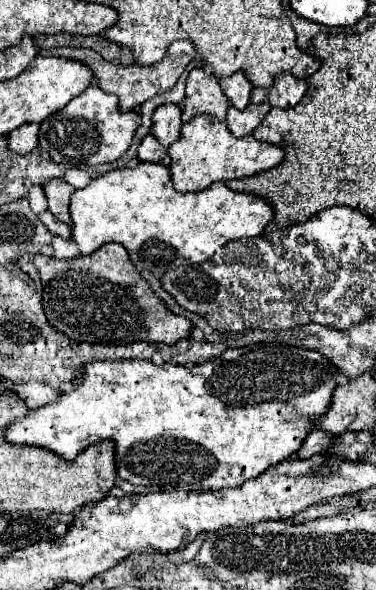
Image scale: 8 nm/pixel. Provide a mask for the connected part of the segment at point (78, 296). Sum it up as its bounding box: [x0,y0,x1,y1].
[34,243,192,345]

